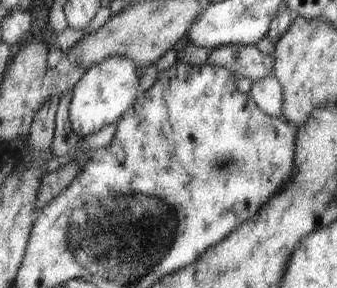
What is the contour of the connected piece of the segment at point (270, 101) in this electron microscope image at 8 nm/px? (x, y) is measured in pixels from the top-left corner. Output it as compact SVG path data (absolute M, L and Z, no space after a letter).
M272 75L253 82L249 94L267 115L285 119L284 86L278 77Z

